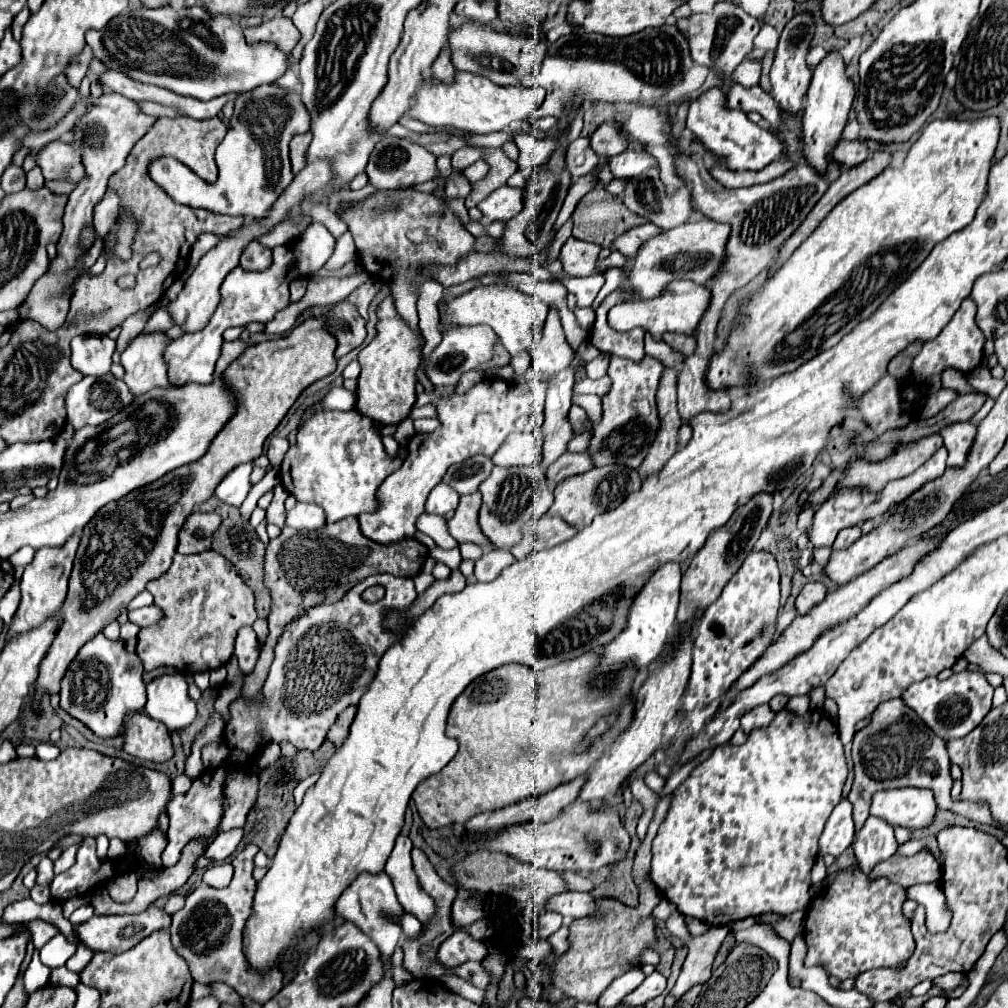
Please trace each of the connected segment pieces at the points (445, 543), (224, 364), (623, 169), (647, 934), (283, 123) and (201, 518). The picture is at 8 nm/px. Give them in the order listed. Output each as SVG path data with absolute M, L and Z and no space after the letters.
M422 514L418 520L418 530L428 534L440 548L454 548L458 542L448 534L448 522L444 516L434 516L434 514Z
M244 340L224 342L224 346L222 346L222 356L220 356L220 360L216 362L216 376L220 376L220 374L228 368L228 362L236 360L246 348L248 348L248 344L246 344Z
M624 150L622 154L610 156L606 166L610 168L614 178L626 178L626 176L638 176L642 174L646 168L656 166L656 160L650 154L644 152L636 152L636 150Z
M673 793L668 794L656 806L654 818L648 826L648 834L641 841L634 857L632 875L635 884L640 886L640 906L632 908L632 906L622 904L616 898L596 898L594 900L596 902L596 912L592 916L572 920L570 936L568 936L570 948L562 956L556 956L556 952L550 950L548 956L544 958L544 962L548 966L552 966L552 984L558 986L566 996L570 996L578 1002L598 1002L600 994L620 974L624 974L632 968L642 968L642 962L640 962L642 950L652 948L652 944L658 938L654 918L652 918L652 910L658 904L658 900L662 898L662 894L656 890L656 886L652 882L646 882L645 879L646 874L651 869L652 840L654 840L654 836L660 828L660 822L664 822L664 816L668 812L668 806L670 806L672 798Z
M266 84L236 98L228 134L216 150L216 164L220 166L216 184L204 184L188 166L176 162L176 158L154 158L148 164L148 172L178 204L206 208L216 214L262 218L294 178L288 160L290 140L296 134L310 132L310 128L312 118L308 118L308 110L300 102L300 92Z
M194 512L188 516L182 532L180 532L180 542L178 542L178 552L180 554L196 554L210 550L212 544L212 532L220 526L220 516L218 514L202 514Z

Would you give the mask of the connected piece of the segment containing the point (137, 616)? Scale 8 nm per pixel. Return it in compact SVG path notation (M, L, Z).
M146 606L146 608L138 608L138 610L130 610L128 612L128 618L130 622L138 624L140 628L146 628L146 626L152 626L152 624L158 624L162 618L164 618L164 612L158 608L158 606Z

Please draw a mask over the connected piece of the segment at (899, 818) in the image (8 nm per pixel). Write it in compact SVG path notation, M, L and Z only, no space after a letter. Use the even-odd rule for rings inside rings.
M904 788L904 790L882 790L872 798L870 814L886 820L890 826L922 828L932 822L936 802L932 790Z

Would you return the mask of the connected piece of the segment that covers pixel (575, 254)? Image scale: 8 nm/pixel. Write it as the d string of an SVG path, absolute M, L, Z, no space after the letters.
M568 238L560 250L560 260L568 276L590 276L598 266L598 254L602 246L596 242L580 242L578 238Z

